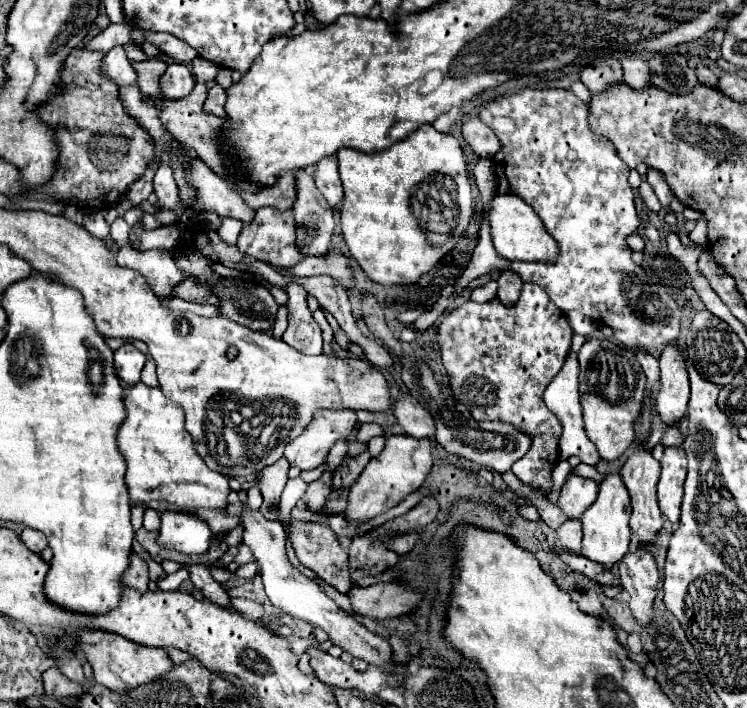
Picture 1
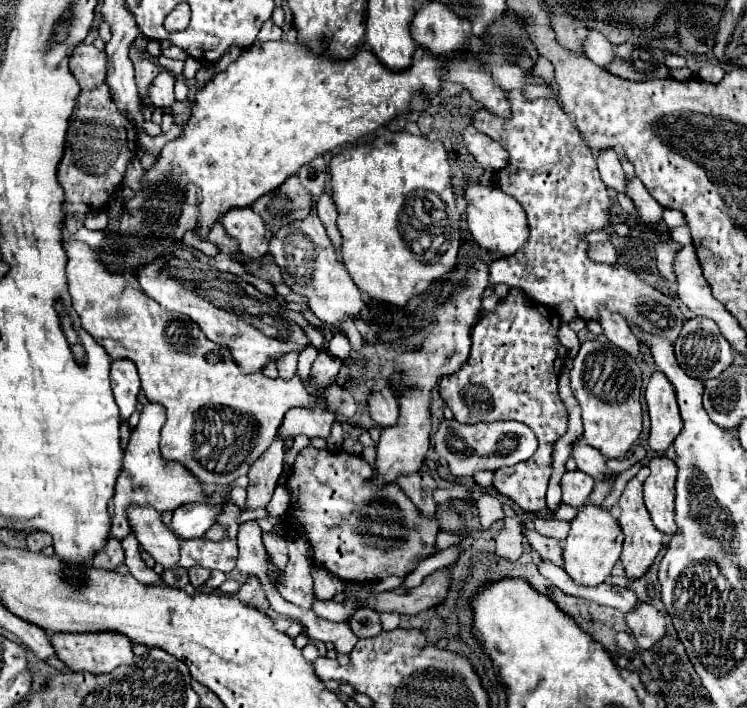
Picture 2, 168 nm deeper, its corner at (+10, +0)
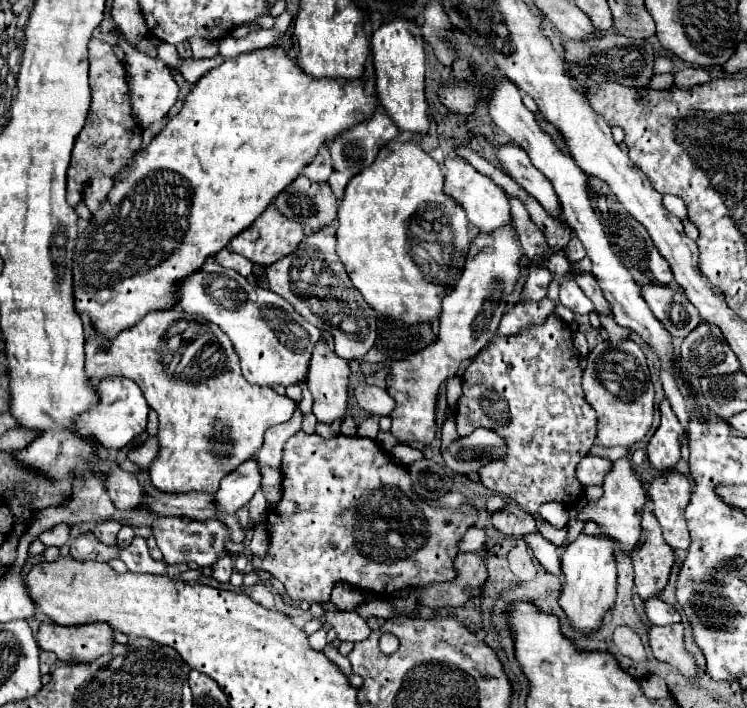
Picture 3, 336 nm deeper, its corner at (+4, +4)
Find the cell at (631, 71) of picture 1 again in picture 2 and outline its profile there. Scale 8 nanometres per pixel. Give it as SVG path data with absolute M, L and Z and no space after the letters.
M590 30L588 38L586 38L586 48L584 54L598 66L608 68L614 62L614 46L598 32L598 30Z

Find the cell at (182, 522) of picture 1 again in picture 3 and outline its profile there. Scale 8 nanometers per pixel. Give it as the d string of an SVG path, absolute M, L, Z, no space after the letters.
M252 456L222 480L220 490L214 494L216 510L234 514L242 506L246 506L252 500L254 492L260 488L260 480L262 474L256 464L256 456Z

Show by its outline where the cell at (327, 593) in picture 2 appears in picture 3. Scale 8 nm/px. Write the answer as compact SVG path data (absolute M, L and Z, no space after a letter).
M340 584L338 588L332 590L332 598L330 602L338 608L338 610L354 610L358 608L360 604L364 604L364 596L360 590L348 586L348 584Z

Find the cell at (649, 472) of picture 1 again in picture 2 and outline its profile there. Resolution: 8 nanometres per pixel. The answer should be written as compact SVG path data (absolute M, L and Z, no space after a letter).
M640 470L628 484L626 484L626 488L624 488L624 492L622 492L622 496L620 496L620 500L618 500L618 506L622 508L622 514L620 514L620 526L622 526L622 532L624 532L624 548L622 548L622 556L620 556L620 560L622 560L622 564L624 564L624 568L626 568L626 576L628 578L640 578L648 568L650 568L650 564L654 562L654 558L656 558L656 554L660 552L660 548L662 548L662 544L664 544L664 534L660 534L656 528L654 528L654 524L652 524L652 520L650 520L650 514L648 514L648 510L646 510L646 506L644 506L644 498L642 498L642 484L644 484L644 480L648 478L648 470Z

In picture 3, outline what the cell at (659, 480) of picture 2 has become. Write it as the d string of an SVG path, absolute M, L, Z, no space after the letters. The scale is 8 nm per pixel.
M670 472L652 480L648 498L652 500L652 512L658 518L664 540L672 550L688 550L690 534L684 520L684 508L692 496L692 486L686 476Z

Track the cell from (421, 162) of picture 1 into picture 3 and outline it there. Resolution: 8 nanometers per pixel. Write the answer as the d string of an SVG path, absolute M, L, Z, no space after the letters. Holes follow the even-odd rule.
M400 140L384 146L374 164L356 174L346 186L338 208L336 254L342 260L354 288L384 318L400 320L410 326L432 324L440 318L440 304L446 296L444 288L450 292L464 270L470 246L468 218L464 216L460 204L442 192L442 186L444 174L440 164L434 162L418 142ZM428 204L446 210L448 228L442 228L442 266L428 264L418 268L408 250L406 226L408 220Z

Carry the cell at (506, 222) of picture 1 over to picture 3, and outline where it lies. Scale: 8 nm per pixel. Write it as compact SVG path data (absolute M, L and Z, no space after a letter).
M450 158L444 160L444 194L452 196L468 214L468 220L480 228L480 232L494 232L496 228L504 224L512 224L510 216L510 204L500 186L496 186L490 178L474 170L466 160L462 158Z

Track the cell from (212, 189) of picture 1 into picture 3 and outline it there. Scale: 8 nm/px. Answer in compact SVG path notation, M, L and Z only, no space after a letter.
M270 204L262 212L262 216L254 220L254 224L250 228L246 228L244 232L240 232L238 236L232 238L230 246L232 246L234 252L246 256L250 262L260 264L260 266L270 266L274 262L278 262L280 258L292 254L298 248L300 240L304 240L304 236L308 236L308 232L306 232L306 228L302 224L286 218L284 214L278 212L278 208L274 204Z

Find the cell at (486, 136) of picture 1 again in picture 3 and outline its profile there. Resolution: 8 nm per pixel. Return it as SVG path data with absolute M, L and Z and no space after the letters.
M514 144L500 146L496 148L496 156L504 166L506 174L510 174L530 196L534 196L552 218L564 220L552 184L548 184L548 178L538 168L534 168L528 154L520 146Z

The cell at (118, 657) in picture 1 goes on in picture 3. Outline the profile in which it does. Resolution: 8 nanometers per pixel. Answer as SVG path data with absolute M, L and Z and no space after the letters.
M42 622L38 628L38 646L54 652L62 662L88 662L104 652L110 652L114 638L108 624L84 624L64 628L52 622Z

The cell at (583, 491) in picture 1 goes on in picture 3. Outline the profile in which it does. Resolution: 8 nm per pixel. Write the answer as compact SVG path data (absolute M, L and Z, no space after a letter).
M584 456L576 468L576 476L582 482L582 486L590 484L602 484L604 476L612 470L612 460L602 458L602 456Z

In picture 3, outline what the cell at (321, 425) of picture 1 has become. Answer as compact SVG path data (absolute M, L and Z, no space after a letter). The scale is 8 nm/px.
M318 340L308 370L308 388L314 398L312 412L318 422L332 424L336 418L344 416L348 408L348 378L348 362L336 356L324 340Z

